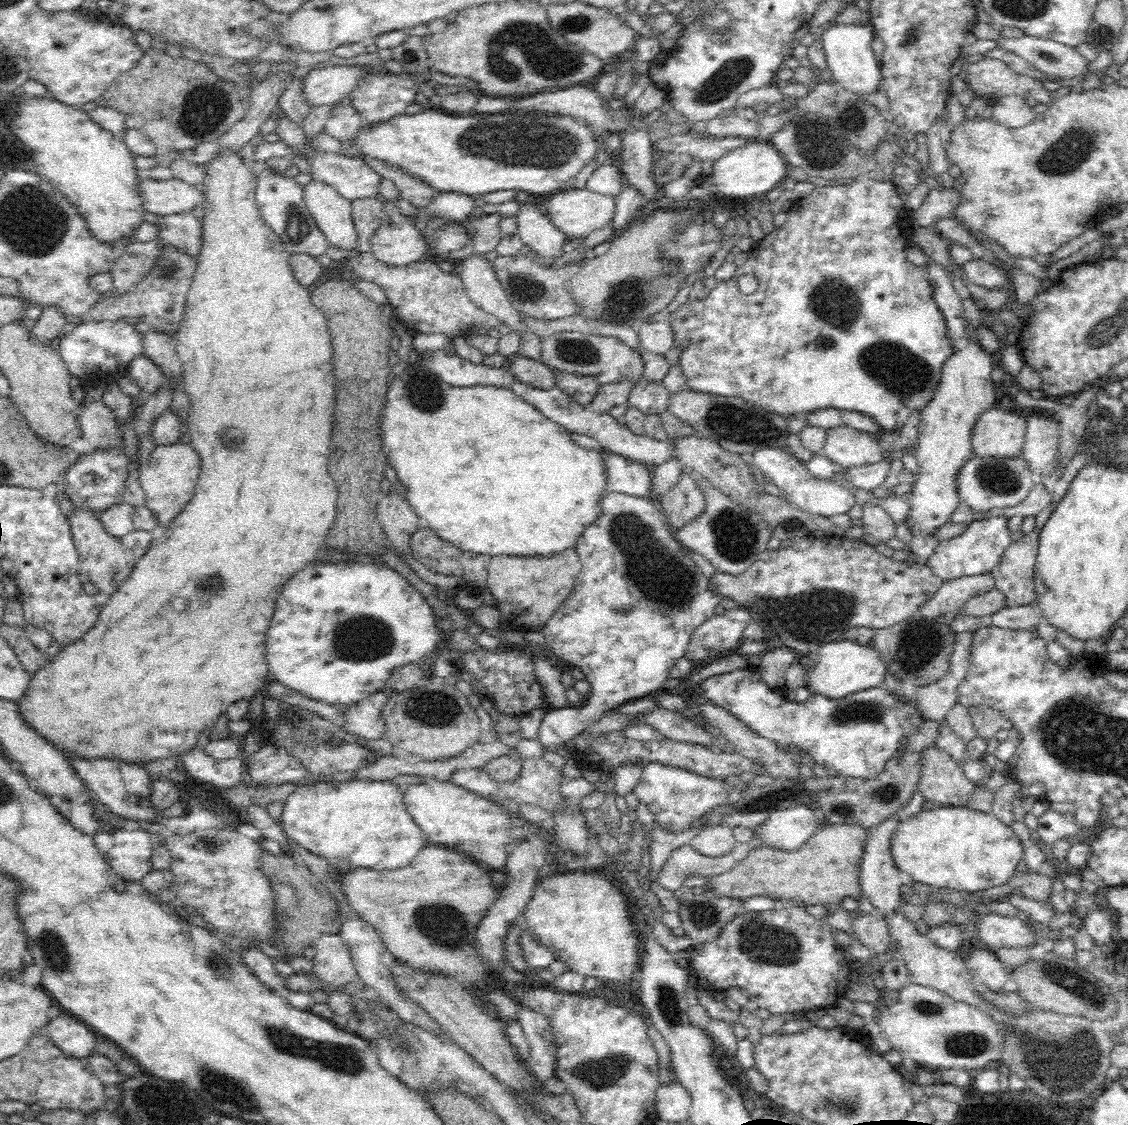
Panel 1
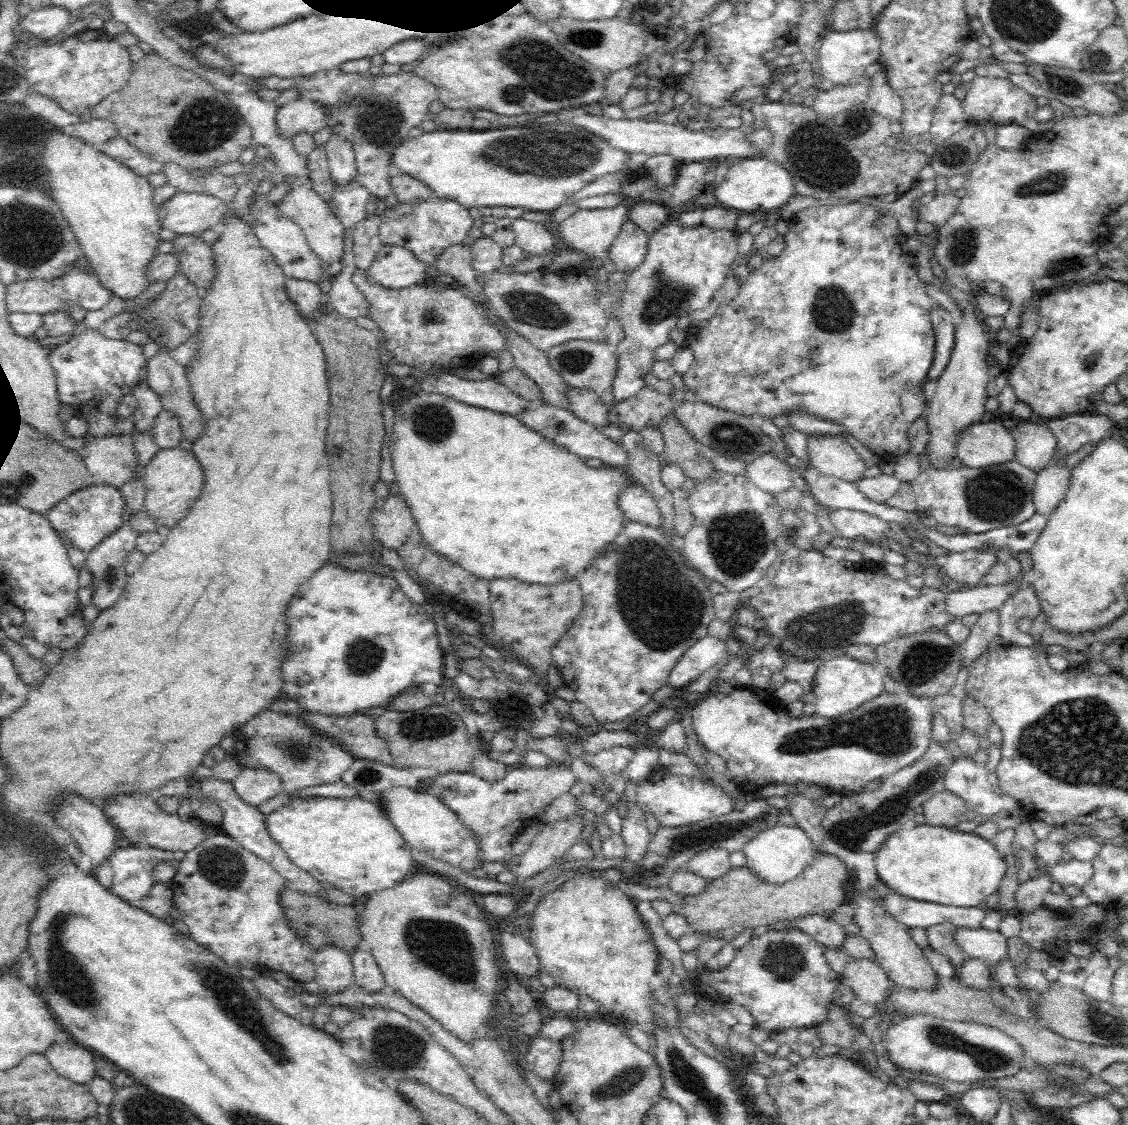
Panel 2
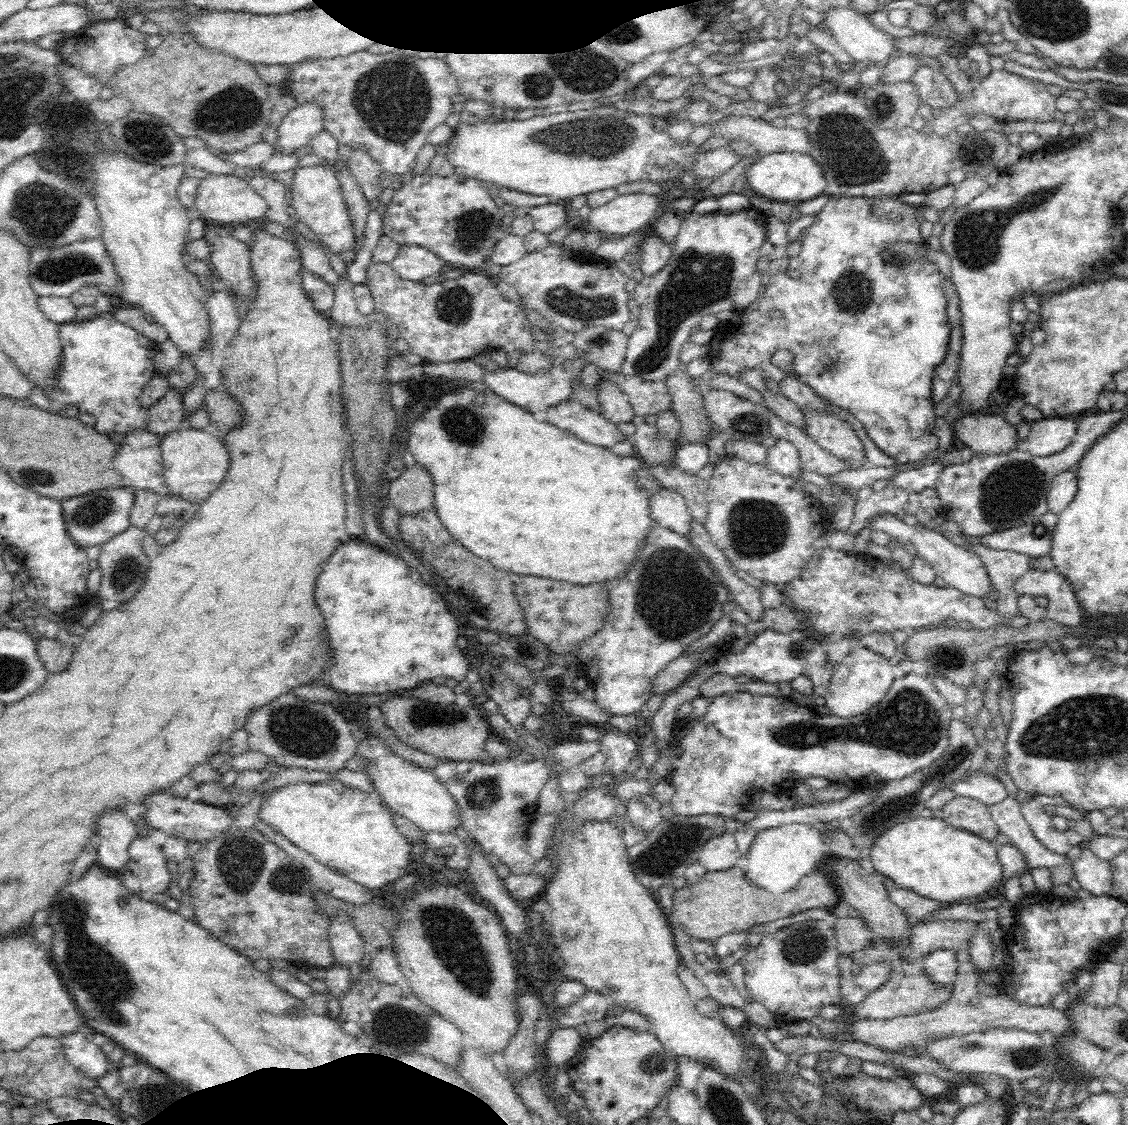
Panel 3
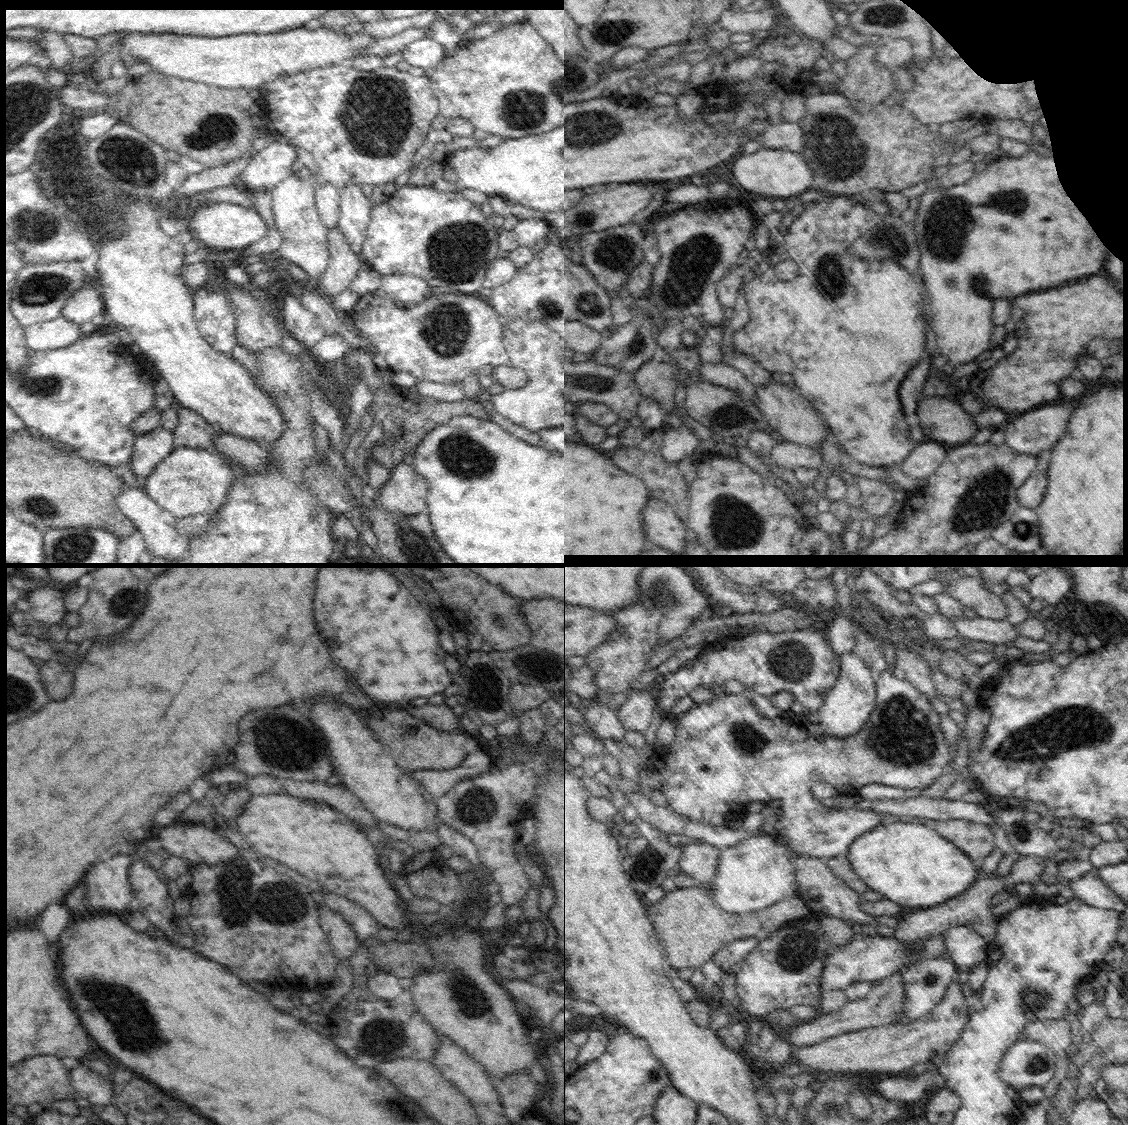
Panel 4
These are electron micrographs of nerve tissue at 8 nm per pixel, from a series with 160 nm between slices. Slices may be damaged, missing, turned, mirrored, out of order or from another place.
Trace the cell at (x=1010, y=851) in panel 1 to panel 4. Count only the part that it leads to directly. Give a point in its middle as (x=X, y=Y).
(x=904, y=862)

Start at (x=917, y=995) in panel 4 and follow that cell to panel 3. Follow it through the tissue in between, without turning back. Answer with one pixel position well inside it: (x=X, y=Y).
(x=942, y=965)

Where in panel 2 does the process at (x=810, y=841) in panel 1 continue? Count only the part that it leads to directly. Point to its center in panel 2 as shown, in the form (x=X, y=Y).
(x=742, y=898)

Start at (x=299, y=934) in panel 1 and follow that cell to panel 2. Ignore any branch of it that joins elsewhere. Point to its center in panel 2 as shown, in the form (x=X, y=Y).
(x=317, y=921)

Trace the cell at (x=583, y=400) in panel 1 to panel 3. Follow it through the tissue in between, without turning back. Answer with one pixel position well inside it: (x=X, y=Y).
(x=615, y=406)

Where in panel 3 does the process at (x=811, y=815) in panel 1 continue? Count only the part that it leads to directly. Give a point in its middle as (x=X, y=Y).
(x=781, y=857)

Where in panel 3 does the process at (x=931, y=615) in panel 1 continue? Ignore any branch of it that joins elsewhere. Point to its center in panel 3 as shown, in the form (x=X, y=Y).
(x=1062, y=608)

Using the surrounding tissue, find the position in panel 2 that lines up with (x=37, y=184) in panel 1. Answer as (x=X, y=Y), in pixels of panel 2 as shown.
(x=34, y=201)

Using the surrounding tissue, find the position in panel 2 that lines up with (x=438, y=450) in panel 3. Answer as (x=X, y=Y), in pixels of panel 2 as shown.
(x=421, y=461)

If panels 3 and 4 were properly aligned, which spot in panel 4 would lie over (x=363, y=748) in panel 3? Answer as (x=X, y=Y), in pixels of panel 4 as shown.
(x=356, y=765)

